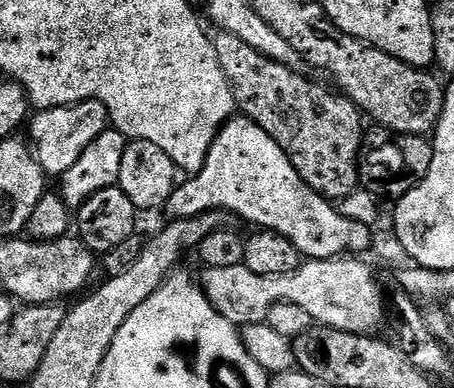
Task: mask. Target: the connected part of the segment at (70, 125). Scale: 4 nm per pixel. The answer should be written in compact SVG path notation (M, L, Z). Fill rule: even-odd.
M84 100L66 108L47 108L38 111L28 121L27 136L39 153L41 165L45 167L46 173L57 178L75 162L79 162L83 150L87 150L87 146L91 146L91 142L95 142L95 138L99 138L99 134L103 134L108 127L110 122L107 106L103 106L103 102L98 100Z

